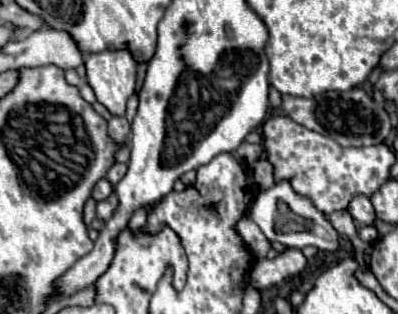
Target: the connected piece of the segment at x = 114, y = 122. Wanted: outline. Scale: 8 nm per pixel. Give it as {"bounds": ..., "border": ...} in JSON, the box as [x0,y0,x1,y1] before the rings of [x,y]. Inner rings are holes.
{"bounds":[107,116,131,146],"border":[[[123,116],[123,118],[111,118],[111,120],[109,120],[107,134],[109,134],[109,138],[111,138],[117,146],[121,146],[121,144],[125,142],[125,138],[127,138],[129,132],[131,132],[131,128],[129,128],[129,122],[125,120],[125,116]]]}

